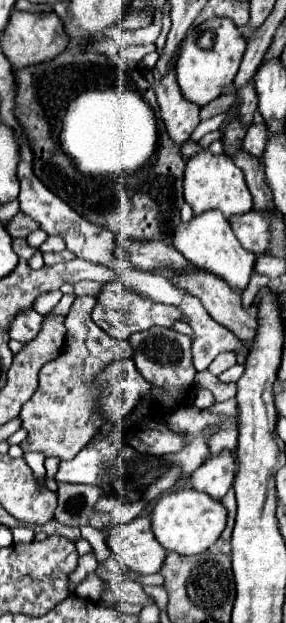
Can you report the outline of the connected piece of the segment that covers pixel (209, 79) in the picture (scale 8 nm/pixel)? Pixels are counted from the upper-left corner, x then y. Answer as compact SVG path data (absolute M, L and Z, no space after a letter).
M211 18L203 24L189 30L189 34L181 42L179 60L175 66L177 82L183 96L197 106L205 106L215 100L225 86L229 86L239 70L243 52L245 52L245 38L239 28L227 18Z

